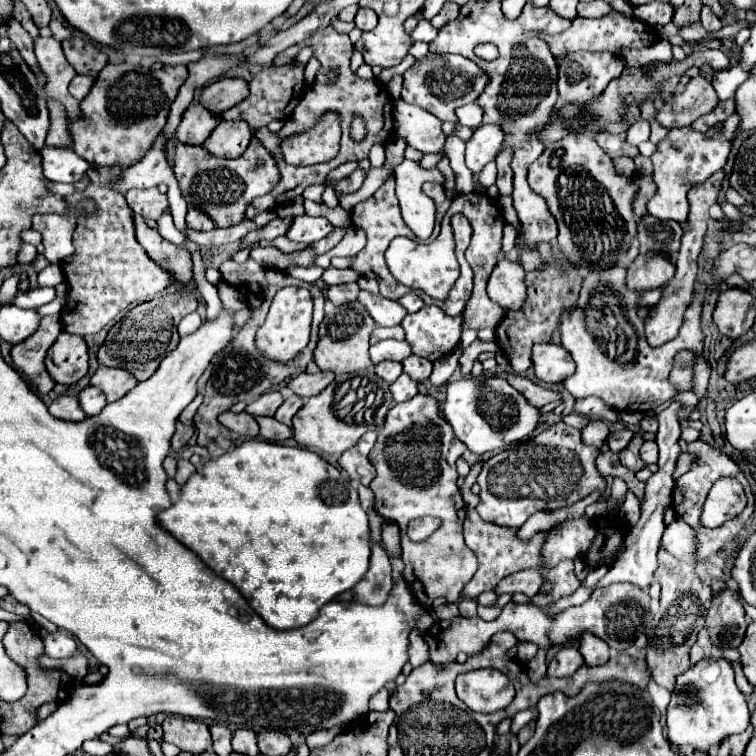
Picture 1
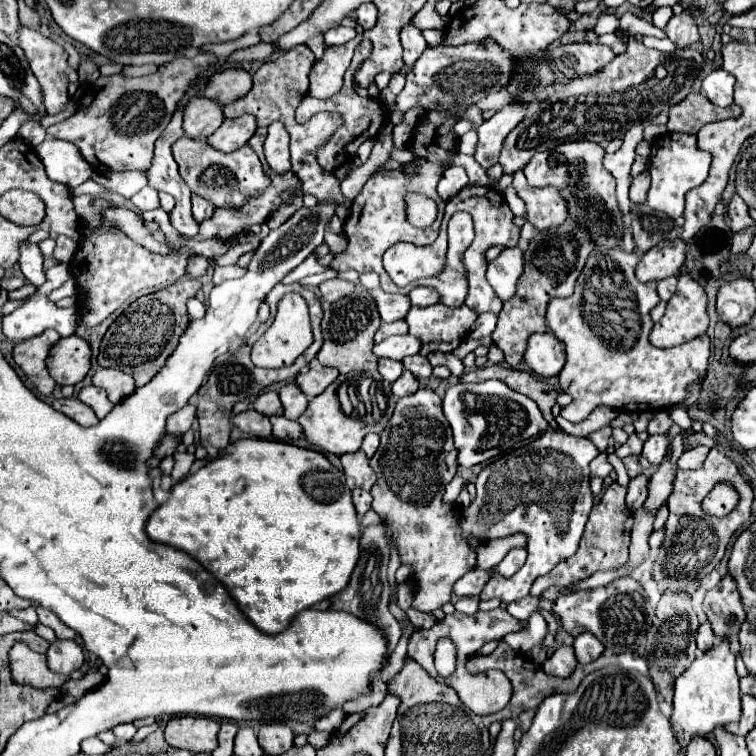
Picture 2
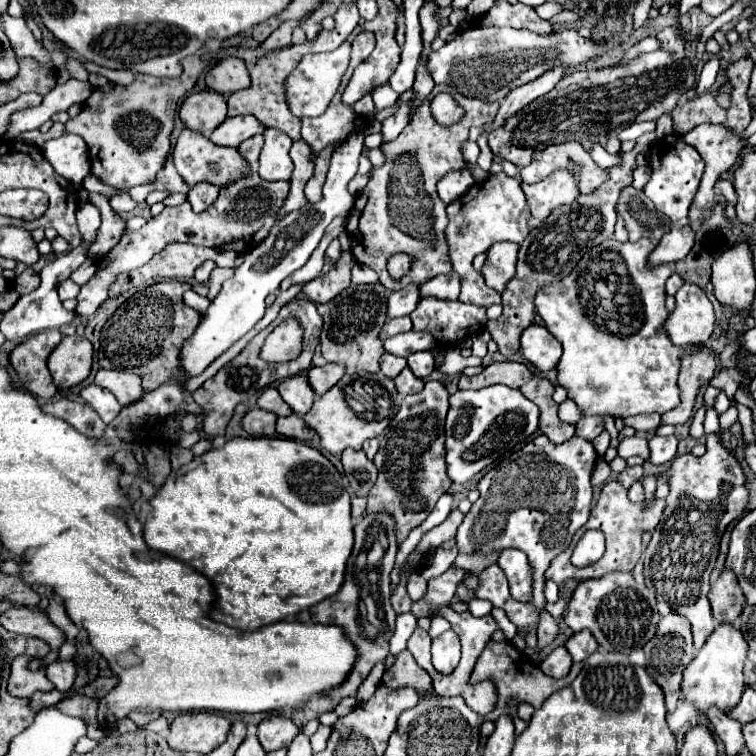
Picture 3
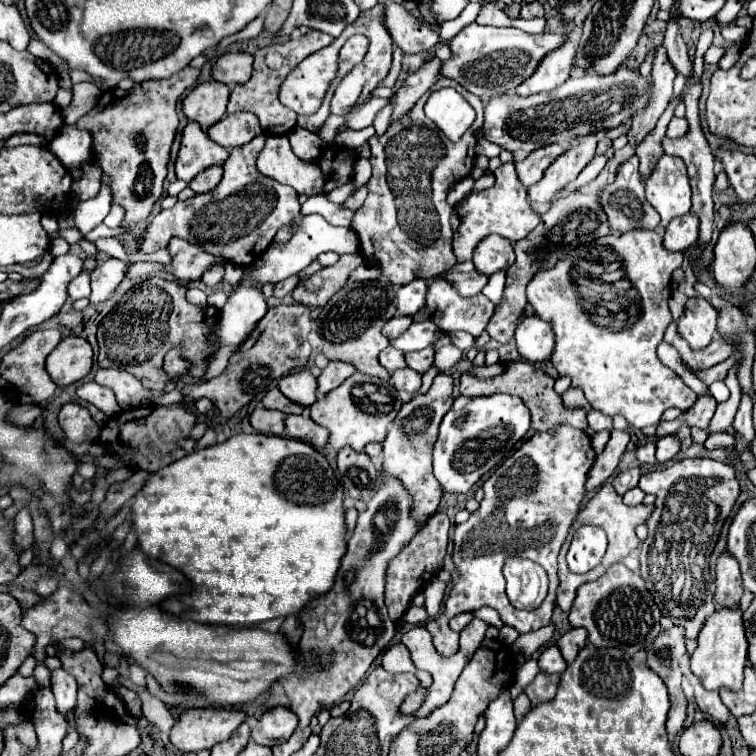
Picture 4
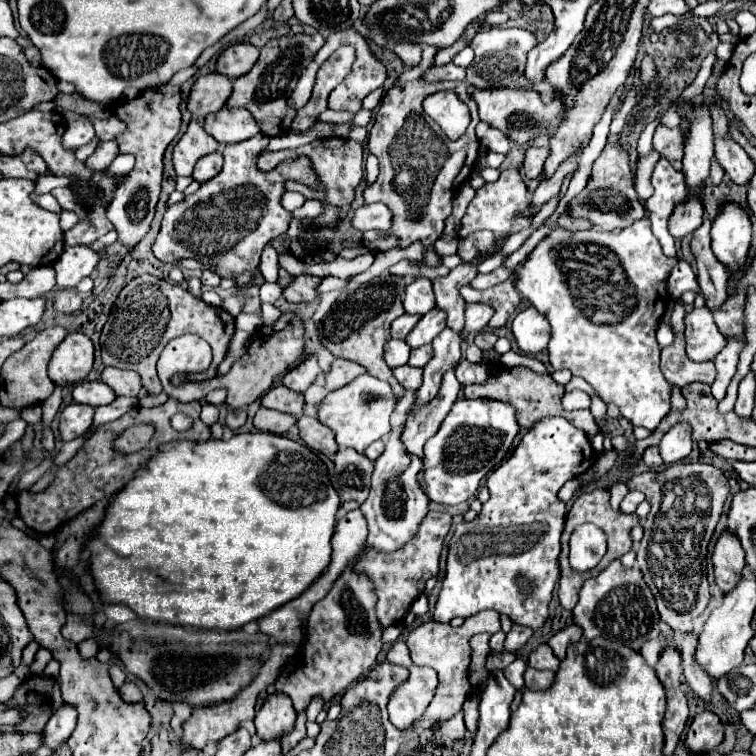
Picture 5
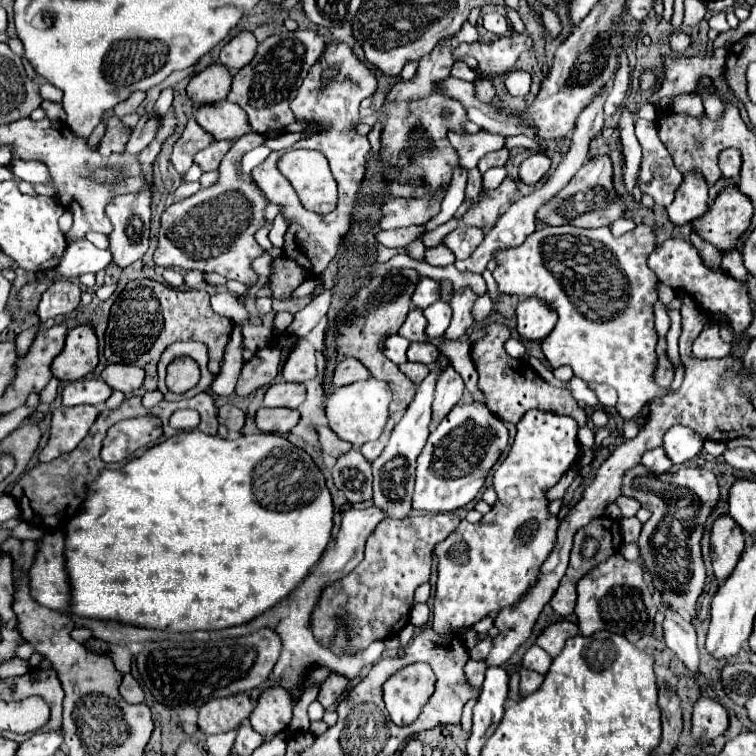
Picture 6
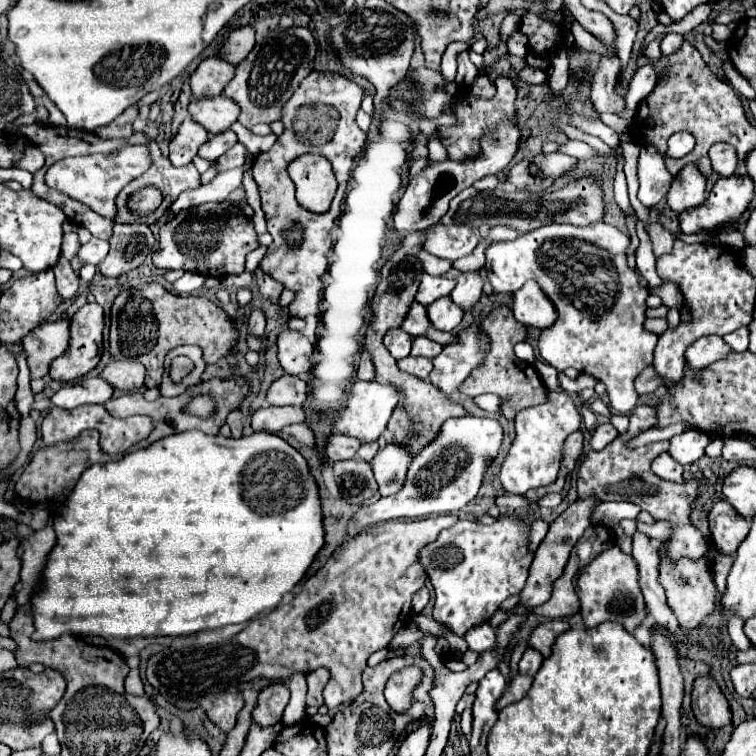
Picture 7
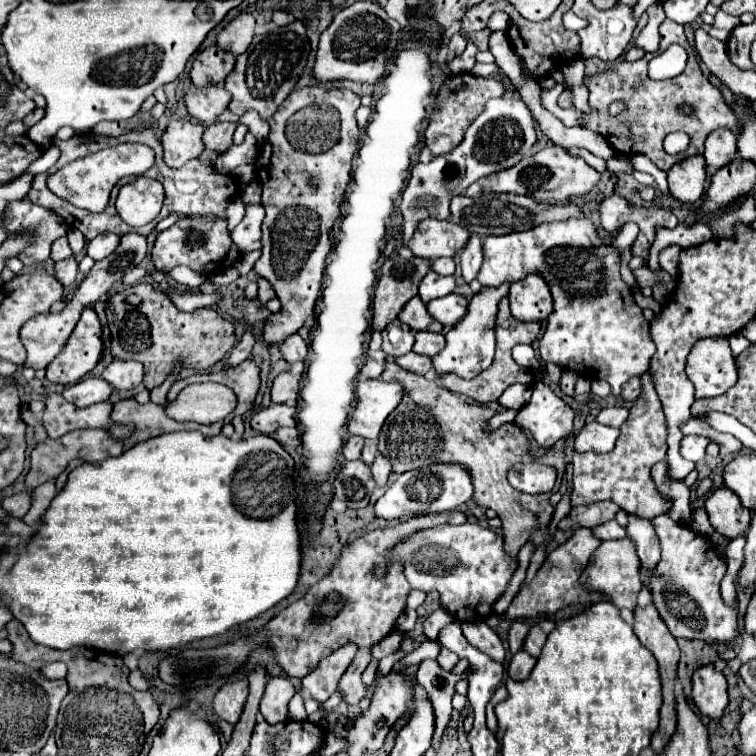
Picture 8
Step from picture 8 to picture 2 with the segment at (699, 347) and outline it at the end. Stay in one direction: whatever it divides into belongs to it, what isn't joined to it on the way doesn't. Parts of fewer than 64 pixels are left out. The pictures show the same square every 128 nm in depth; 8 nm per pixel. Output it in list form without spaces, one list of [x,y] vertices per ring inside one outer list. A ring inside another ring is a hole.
[[[688,274],[678,276],[676,294],[670,298],[662,320],[654,324],[654,328],[650,332],[650,344],[656,346],[656,348],[672,348],[672,346],[684,344],[684,342],[688,342],[688,340],[704,334],[708,330],[706,304],[708,304],[708,300],[706,300],[704,288],[696,280],[692,280],[692,276],[688,276]]]

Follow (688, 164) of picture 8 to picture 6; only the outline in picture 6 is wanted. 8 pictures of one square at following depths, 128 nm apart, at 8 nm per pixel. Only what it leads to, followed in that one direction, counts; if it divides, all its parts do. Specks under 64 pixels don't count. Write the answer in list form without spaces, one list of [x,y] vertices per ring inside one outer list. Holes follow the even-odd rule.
[[[698,170],[684,174],[680,190],[676,190],[674,202],[668,206],[668,216],[674,226],[690,224],[708,210],[708,184]]]

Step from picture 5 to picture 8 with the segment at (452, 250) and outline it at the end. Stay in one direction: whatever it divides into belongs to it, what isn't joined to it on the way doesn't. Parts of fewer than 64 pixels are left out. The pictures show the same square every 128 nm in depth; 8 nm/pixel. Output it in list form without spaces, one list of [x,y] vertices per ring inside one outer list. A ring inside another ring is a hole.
[[[436,258],[432,262],[432,270],[438,270],[442,276],[452,276],[454,274],[454,260],[452,258]]]

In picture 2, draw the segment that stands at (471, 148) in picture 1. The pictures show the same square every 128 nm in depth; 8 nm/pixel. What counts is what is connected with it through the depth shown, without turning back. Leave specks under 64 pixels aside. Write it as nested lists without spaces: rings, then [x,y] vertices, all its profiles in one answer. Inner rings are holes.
[[[504,106],[492,118],[484,120],[478,128],[478,144],[474,152],[474,160],[486,170],[498,162],[498,154],[502,150],[504,138],[512,132],[512,128],[526,116],[528,106]]]

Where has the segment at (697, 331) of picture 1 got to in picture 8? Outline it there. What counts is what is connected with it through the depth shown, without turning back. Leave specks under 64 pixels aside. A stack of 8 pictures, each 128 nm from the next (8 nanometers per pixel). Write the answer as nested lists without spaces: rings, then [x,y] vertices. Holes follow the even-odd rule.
[[[588,218],[540,224],[520,234],[506,234],[500,238],[488,236],[486,240],[500,240],[500,244],[494,246],[494,250],[484,252],[484,264],[478,274],[478,282],[482,286],[496,288],[504,282],[514,284],[528,274],[540,274],[550,286],[554,298],[554,314],[550,316],[550,326],[546,326],[538,348],[544,362],[554,362],[560,368],[582,372],[586,378],[606,380],[614,398],[620,396],[622,386],[632,376],[644,374],[648,370],[648,362],[654,354],[650,322],[642,316],[642,308],[634,302],[632,288],[620,276],[620,252],[612,244],[604,242]]]

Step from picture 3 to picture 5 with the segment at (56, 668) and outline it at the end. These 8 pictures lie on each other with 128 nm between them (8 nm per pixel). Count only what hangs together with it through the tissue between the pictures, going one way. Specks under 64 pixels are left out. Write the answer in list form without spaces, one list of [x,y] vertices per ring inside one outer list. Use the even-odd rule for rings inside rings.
[[[62,704],[52,718],[48,720],[44,728],[44,744],[56,748],[62,740],[70,738],[74,726],[76,726],[76,708],[72,704]]]

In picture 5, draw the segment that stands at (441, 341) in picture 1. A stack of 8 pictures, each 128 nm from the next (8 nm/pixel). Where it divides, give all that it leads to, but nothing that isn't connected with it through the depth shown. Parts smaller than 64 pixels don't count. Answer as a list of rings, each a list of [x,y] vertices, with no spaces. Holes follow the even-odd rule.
[[[466,262],[458,268],[450,270],[448,276],[432,280],[434,294],[436,294],[436,306],[446,312],[446,326],[460,332],[464,328],[464,308],[466,300],[460,296],[460,286],[470,282],[476,276],[476,266],[480,262]]]

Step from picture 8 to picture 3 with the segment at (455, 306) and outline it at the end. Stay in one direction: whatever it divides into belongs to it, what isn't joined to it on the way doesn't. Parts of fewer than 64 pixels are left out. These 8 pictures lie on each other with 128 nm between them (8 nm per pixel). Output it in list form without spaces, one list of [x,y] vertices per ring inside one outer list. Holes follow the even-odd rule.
[[[414,330],[404,332],[404,334],[396,334],[384,342],[384,348],[388,354],[402,356],[402,358],[408,358],[412,352],[430,350],[432,346],[436,346],[436,340],[432,338],[432,334],[414,332]]]

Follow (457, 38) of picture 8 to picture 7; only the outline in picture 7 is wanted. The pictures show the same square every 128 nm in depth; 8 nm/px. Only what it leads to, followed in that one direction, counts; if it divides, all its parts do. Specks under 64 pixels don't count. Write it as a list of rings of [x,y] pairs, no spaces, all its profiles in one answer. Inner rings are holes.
[[[462,52],[462,54],[458,56],[458,74],[456,74],[456,82],[458,82],[460,86],[466,86],[466,84],[470,84],[478,74],[480,74],[480,70],[478,70],[478,66],[474,66],[474,64],[470,62],[468,52]]]

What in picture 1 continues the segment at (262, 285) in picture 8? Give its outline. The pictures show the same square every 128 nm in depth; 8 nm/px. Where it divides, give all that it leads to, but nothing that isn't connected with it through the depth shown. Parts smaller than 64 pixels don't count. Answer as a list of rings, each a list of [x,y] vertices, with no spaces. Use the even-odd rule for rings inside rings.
[[[352,282],[352,284],[340,284],[340,286],[330,286],[328,288],[328,300],[334,304],[334,306],[342,306],[342,304],[350,304],[358,298],[358,284]]]

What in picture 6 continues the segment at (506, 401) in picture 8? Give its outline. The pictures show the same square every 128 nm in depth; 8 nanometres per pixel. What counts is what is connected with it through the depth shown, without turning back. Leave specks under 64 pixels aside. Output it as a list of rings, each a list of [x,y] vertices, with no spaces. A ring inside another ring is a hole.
[[[412,308],[412,310],[408,312],[406,322],[404,322],[402,328],[398,330],[398,334],[404,336],[404,338],[408,338],[410,342],[426,342],[426,340],[424,340],[424,326],[426,326],[426,318],[424,318],[422,310]],[[436,338],[432,340],[432,344],[438,346],[438,350],[444,350],[444,354],[448,354],[452,368],[462,376],[466,388],[472,392],[472,398],[478,402],[484,402],[484,398],[480,398],[480,390],[476,390],[476,382],[478,382],[478,372],[474,368],[472,356],[470,356],[470,342],[466,338],[462,338],[460,342],[444,342],[444,346],[440,346],[444,338]]]

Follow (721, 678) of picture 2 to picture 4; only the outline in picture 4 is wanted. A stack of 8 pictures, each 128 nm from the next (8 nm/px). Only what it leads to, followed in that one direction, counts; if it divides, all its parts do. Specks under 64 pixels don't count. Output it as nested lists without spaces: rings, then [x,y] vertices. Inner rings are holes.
[[[716,610],[704,624],[698,636],[698,646],[690,658],[690,670],[700,678],[706,690],[728,688],[738,692],[744,680],[748,642],[742,626],[742,610]]]

